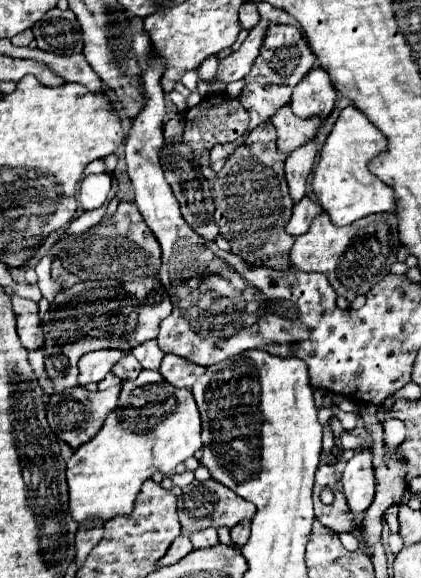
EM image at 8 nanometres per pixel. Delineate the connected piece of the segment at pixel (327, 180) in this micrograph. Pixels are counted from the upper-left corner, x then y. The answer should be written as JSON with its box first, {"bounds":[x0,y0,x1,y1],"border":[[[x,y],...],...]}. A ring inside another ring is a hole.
{"bounds":[313,106,395,226],"border":[[[347,106],[339,114],[329,138],[321,148],[313,174],[313,194],[321,202],[323,210],[331,216],[333,224],[347,226],[367,214],[395,212],[395,190],[367,170],[367,164],[385,150],[387,138],[367,120],[367,116],[363,116],[363,112],[359,112],[359,108]]]}

